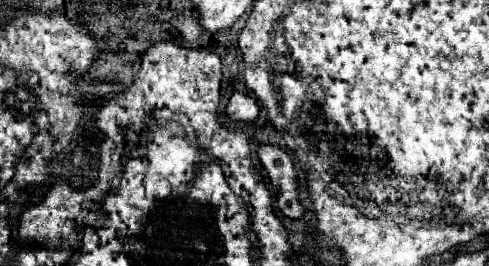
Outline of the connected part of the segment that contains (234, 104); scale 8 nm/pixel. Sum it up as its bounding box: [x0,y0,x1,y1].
[226,94,260,122]

